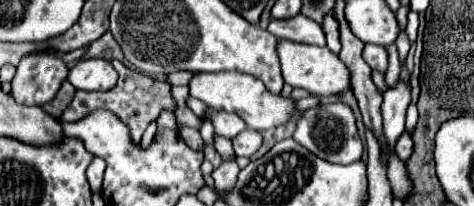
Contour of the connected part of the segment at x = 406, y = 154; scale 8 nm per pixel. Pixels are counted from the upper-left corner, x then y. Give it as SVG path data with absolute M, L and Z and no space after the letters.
M404 132L397 140L395 151L402 161L408 160L412 154L412 138L408 132Z

